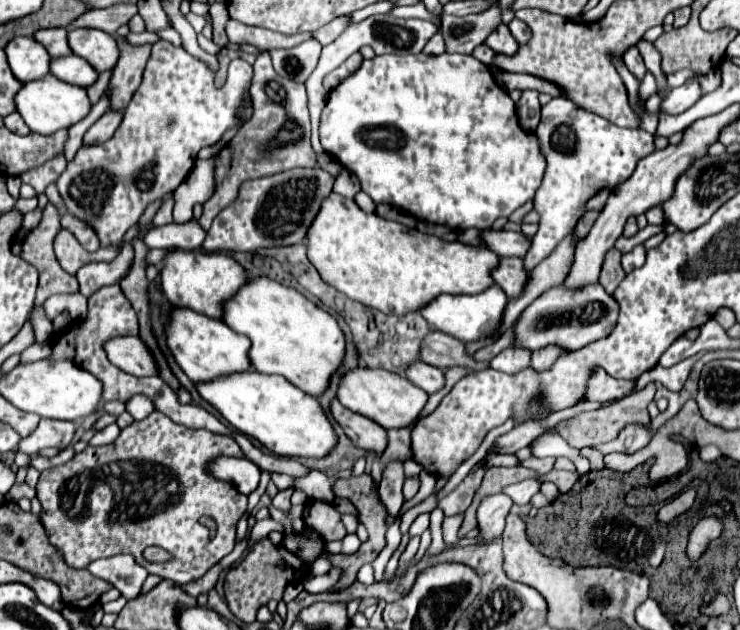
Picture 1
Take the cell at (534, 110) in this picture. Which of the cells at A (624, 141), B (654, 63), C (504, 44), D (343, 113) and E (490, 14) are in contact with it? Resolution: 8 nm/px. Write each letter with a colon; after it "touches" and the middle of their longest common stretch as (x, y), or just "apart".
A: touches (540, 117)
B: apart
C: apart
D: touches (518, 117)
E: apart

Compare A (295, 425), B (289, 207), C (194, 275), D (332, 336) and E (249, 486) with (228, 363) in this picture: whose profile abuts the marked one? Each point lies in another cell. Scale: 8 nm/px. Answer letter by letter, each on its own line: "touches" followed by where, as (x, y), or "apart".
A: touches (223, 376)
B: apart
C: touches (198, 312)
D: touches (246, 336)
E: apart

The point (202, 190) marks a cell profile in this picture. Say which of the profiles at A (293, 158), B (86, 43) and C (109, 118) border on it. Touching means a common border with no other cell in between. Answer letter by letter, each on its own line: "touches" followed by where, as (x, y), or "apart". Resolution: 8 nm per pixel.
A: touches (215, 178)
B: apart
C: apart

